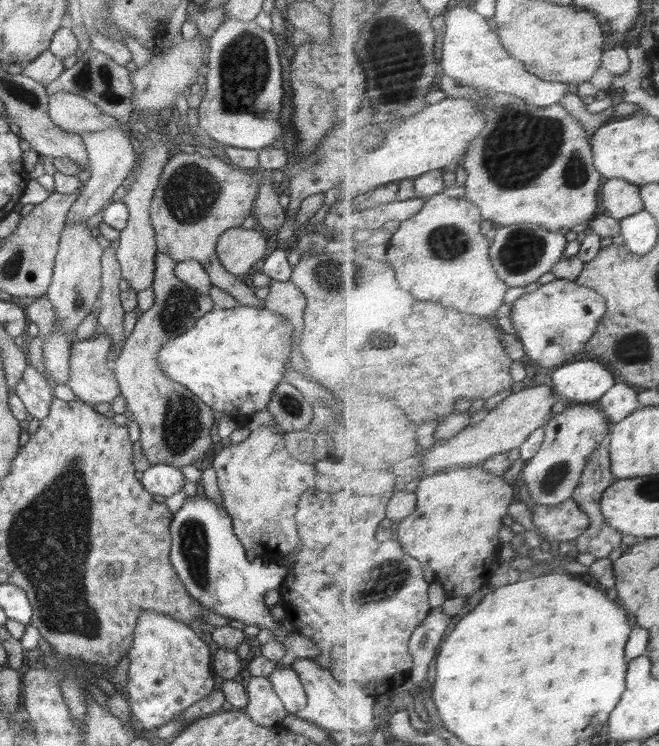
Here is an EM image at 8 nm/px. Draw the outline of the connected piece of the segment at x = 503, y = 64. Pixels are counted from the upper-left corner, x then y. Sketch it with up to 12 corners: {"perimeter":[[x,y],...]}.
{"perimeter":[[473,6],[445,14],[441,66],[460,85],[562,102]]}

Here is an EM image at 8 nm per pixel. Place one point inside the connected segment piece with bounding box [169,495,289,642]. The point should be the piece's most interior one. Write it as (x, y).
(208, 557)

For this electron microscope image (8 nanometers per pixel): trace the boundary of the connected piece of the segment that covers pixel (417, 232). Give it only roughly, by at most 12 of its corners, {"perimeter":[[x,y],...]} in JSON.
{"perimeter":[[440,194],[377,248],[416,299],[497,318],[483,211]]}

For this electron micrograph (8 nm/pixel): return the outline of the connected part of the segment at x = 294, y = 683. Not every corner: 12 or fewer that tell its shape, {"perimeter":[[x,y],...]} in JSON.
{"perimeter":[[292,666],[268,676],[289,714],[306,706],[304,687]]}

